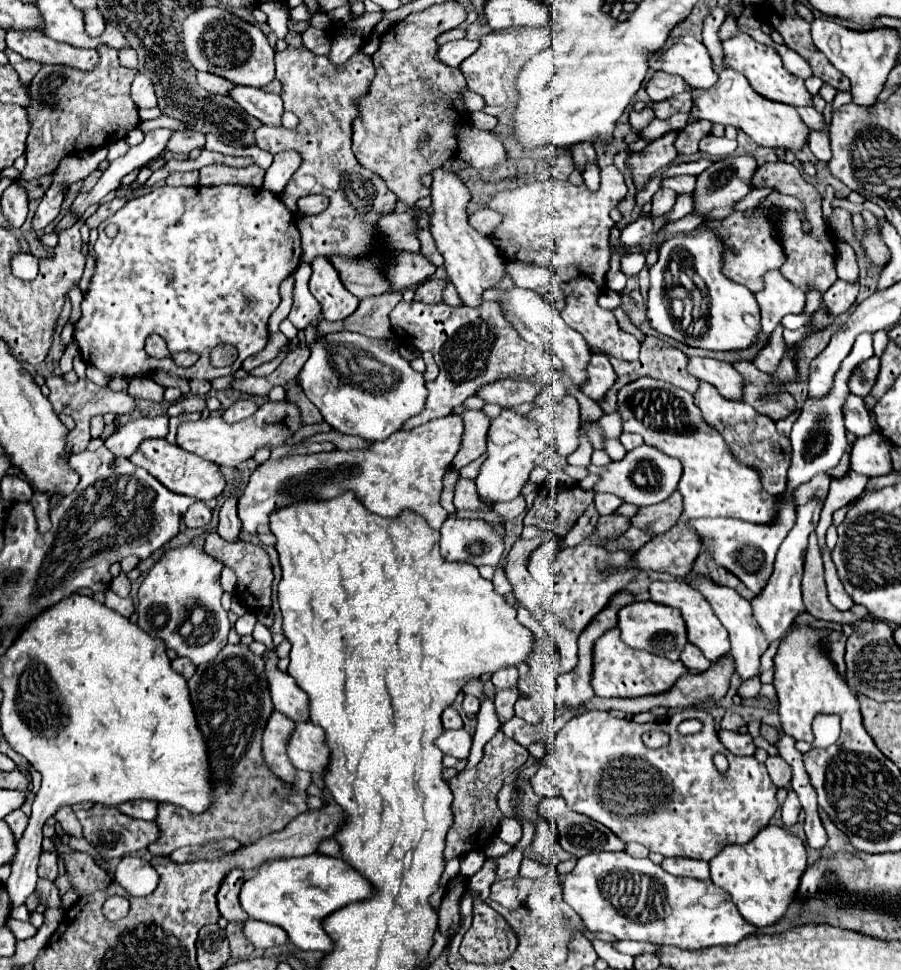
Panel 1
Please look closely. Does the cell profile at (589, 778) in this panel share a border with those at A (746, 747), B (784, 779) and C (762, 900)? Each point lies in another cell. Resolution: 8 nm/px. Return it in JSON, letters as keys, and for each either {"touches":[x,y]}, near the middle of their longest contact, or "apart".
{"A":{"touches":[728,749]},"B":{"touches":[770,776]},"C":{"touches":[739,844]}}

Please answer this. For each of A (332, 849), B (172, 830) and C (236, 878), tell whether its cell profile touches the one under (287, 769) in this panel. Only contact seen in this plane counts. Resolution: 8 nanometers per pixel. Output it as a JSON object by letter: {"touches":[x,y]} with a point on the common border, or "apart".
{"A":"apart","B":{"touches":[263,754]},"C":"apart"}

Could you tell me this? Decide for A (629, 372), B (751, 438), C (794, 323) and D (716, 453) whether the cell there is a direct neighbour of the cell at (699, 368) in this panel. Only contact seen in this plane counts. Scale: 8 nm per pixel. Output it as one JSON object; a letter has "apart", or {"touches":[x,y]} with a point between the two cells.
{"A":{"touches":[690,372]},"B":{"touches":[720,393]},"C":"apart","D":"apart"}

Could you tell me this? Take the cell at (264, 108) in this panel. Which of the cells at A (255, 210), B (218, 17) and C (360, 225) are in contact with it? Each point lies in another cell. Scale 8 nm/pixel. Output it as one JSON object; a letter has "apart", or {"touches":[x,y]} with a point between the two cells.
{"A":"apart","B":{"touches":[249,86]},"C":{"touches":[272,125]}}

